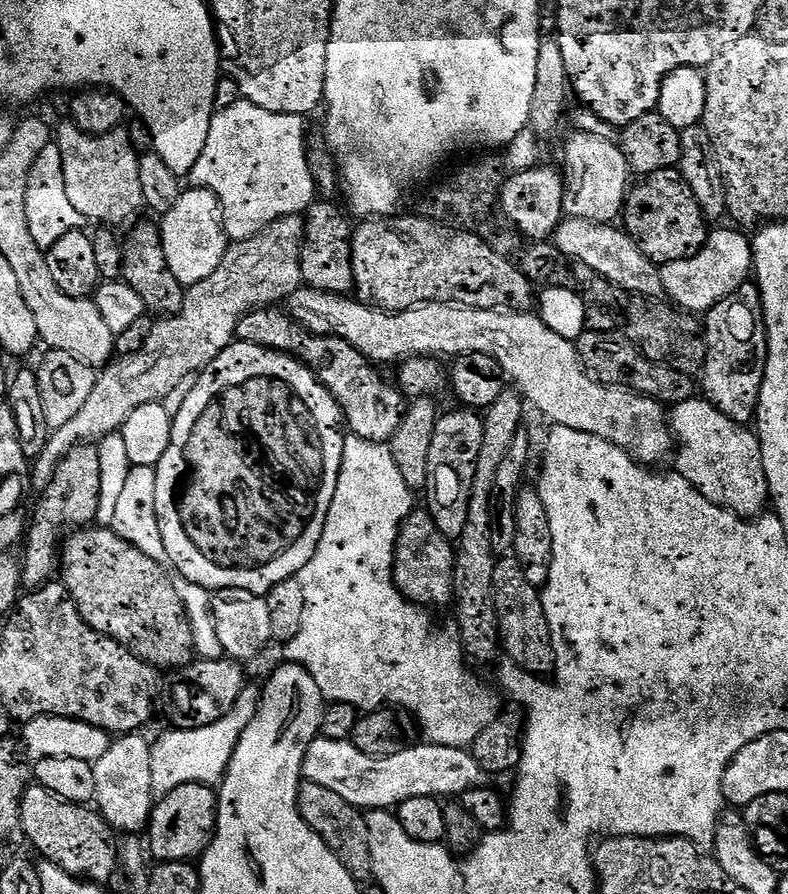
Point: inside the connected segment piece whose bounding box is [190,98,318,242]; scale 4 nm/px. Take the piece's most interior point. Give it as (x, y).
(241, 131)

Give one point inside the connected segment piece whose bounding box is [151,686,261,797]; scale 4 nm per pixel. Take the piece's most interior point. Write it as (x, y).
(183, 756)

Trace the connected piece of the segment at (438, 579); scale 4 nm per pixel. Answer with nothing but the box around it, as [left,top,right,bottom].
[394,510,456,604]

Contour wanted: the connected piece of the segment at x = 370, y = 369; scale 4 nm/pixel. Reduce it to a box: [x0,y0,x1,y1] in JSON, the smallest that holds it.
[236,306,409,444]

